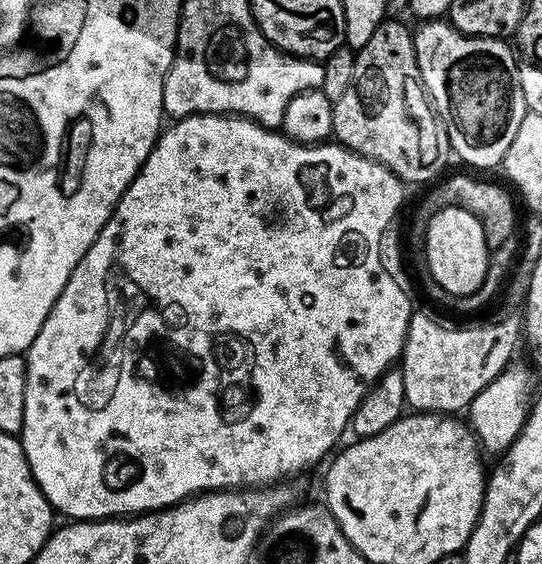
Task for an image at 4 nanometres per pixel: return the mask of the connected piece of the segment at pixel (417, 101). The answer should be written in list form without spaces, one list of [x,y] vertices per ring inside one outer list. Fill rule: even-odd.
[[[386,18],[375,34],[371,34],[367,46],[356,49],[355,55],[357,61],[351,86],[347,86],[343,98],[336,100],[333,106],[336,143],[379,162],[406,185],[428,185],[436,181],[449,156],[451,160],[451,149],[419,74],[411,28]]]

